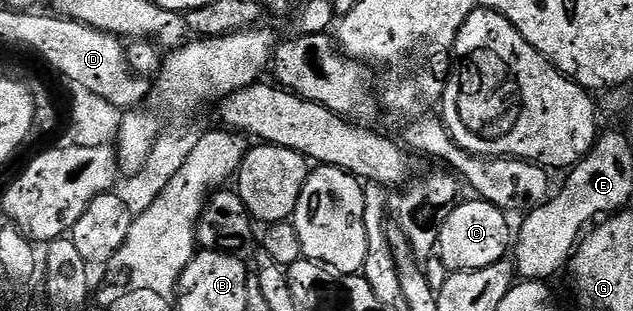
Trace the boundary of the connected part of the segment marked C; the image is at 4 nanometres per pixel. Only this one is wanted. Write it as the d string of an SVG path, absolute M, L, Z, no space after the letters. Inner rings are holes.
M471 199L465 204L457 203L439 225L438 259L447 266L449 273L477 272L505 259L510 252L509 217L490 202Z

